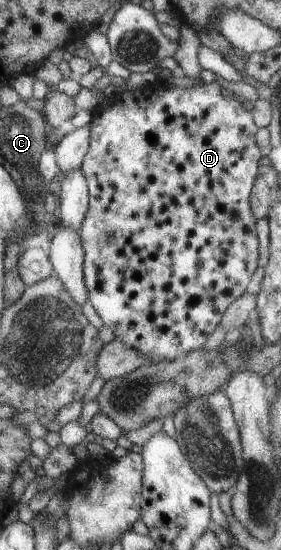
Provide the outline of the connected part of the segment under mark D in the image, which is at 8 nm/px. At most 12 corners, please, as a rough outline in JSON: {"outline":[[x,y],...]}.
{"outline":[[212,81],[92,113],[87,300],[145,362],[251,288],[260,150]]}

